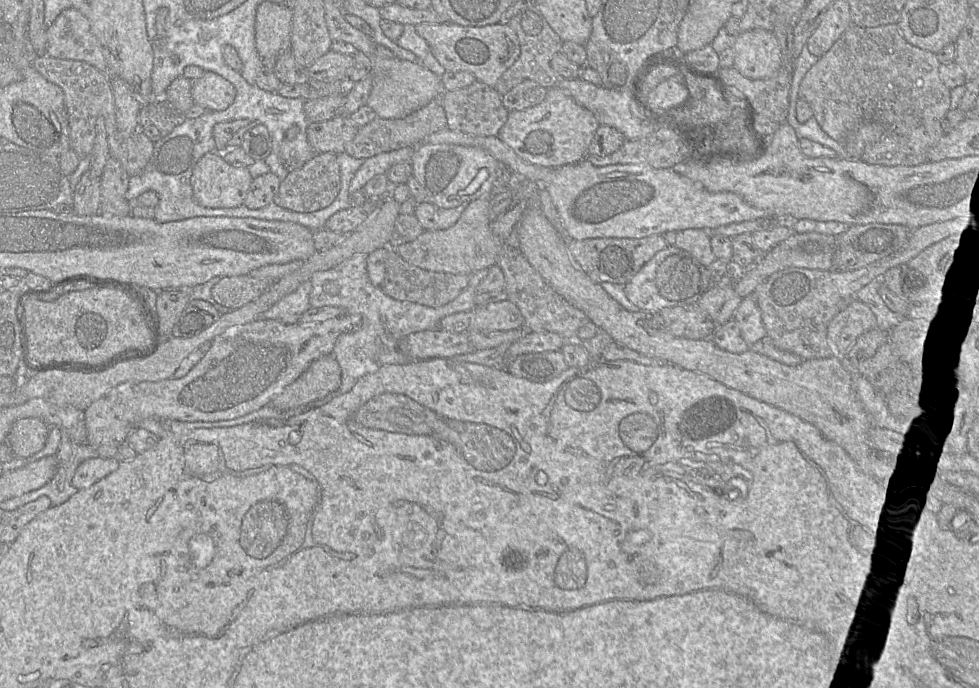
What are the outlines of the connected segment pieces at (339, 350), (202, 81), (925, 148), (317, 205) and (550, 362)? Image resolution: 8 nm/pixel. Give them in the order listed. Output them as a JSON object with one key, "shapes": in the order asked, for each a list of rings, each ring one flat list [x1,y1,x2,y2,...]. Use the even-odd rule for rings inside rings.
{"shapes":[[[363,253,354,254,329,270,314,272,310,277,312,290,309,303,311,308,340,307,346,314,360,316,360,326,337,338,331,354,341,368,341,384,336,391,313,402,312,407,323,405,339,395,348,393,360,378,383,365,403,365,414,361,399,350,399,341,414,332,438,329,441,319,448,315,472,311,475,308,477,286,487,276,487,272,485,269,471,273,468,285,460,295,440,307,399,301,386,295,380,287,371,283,367,273,367,255],[326,282,335,282,339,286,339,294,332,296,325,293,323,286]],[[205,71,202,77,193,81,191,94,194,105,206,111,224,111,233,103,236,89,219,74]],[[851,24,841,37,832,45,832,47,821,56,818,61,808,70,801,81,798,91,798,99,805,100,813,111,813,116,817,120,821,129,831,138,838,141,844,146,849,135,863,122,875,122,881,125,883,133,878,141,866,145,862,154,862,160,868,164,884,165,884,166,917,166,929,161,929,152,935,147,943,137,943,119,947,112,951,109,951,89,942,81,939,73,941,62,937,54,923,50,910,44,902,35,898,24,887,24,876,27,861,27]],[[320,153,281,181,273,203,298,213,308,213,329,206,340,190,340,168,334,153]],[[560,350,526,353,512,360,506,369,515,377,535,383,549,382,568,368]]]}

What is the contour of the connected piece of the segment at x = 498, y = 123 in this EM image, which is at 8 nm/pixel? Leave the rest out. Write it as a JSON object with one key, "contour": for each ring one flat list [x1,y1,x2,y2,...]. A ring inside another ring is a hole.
{"contour":[[477,80,467,87,445,91,443,107,448,129,475,136,497,136,508,116,501,95,493,87]]}

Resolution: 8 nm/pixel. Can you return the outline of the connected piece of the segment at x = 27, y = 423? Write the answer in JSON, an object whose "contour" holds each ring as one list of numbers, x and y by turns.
{"contour":[[22,418,13,423,6,441,15,457,28,458,44,448,50,428,38,418]]}

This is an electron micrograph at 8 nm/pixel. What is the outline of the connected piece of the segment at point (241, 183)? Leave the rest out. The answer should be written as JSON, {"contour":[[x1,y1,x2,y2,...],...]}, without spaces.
{"contour":[[213,151,205,154,195,164,190,184,194,200,206,208,235,208,243,205,252,177,247,167,228,164,222,158,222,152]]}

